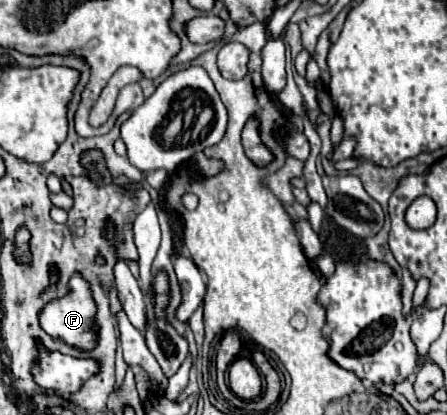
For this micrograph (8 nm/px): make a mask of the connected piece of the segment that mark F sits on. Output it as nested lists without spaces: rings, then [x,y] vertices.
[[[78,271],[70,277],[68,287],[70,287],[70,293],[66,293],[62,299],[52,299],[44,305],[44,309],[38,313],[38,321],[40,321],[40,327],[52,339],[62,339],[66,345],[88,353],[98,345],[98,325],[94,321],[98,313],[98,305],[92,299],[90,283]]]

